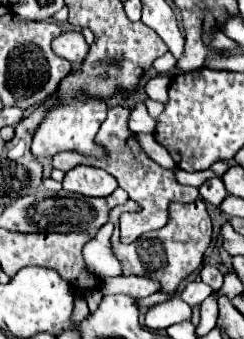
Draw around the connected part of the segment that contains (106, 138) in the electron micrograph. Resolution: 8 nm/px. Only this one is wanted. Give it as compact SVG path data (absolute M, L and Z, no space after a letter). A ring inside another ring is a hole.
M123 106L109 108L107 120L101 124L101 132L99 132L97 140L101 144L105 144L105 148L109 152L107 160L93 160L87 156L79 156L77 152L61 152L61 154L53 156L53 168L67 172L79 164L85 164L85 166L101 168L101 170L109 172L111 176L115 176L115 180L119 182L119 188L123 188L129 194L129 198L139 202L143 208L143 212L139 212L139 216L121 216L121 230L135 232L135 234L123 234L123 236L141 236L139 232L145 234L147 230L161 228L167 218L167 204L169 202L195 202L197 200L199 190L195 186L179 184L173 174L175 170L161 168L159 164L149 160L149 156L145 156L145 152L141 152L141 144L137 140L137 134L129 130L129 108L123 108Z

